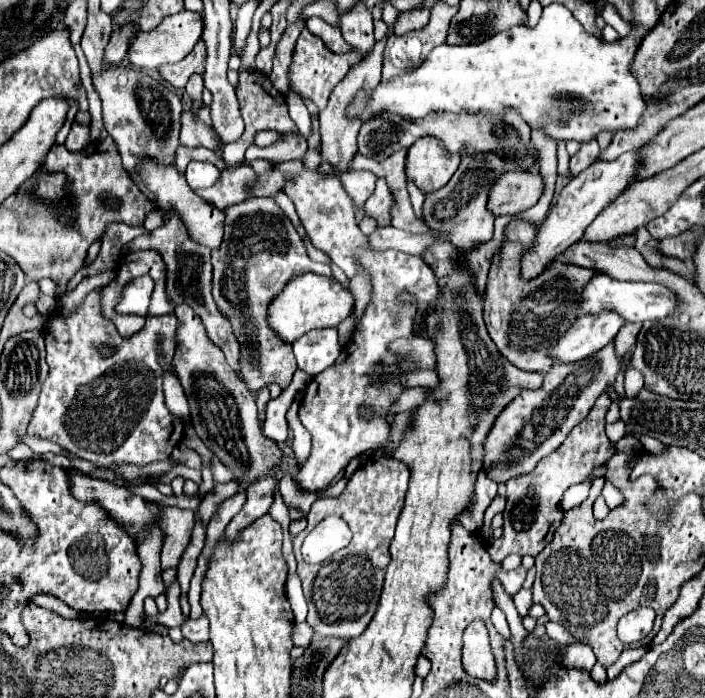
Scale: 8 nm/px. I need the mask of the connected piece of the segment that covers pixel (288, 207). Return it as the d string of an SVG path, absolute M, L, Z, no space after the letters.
M279 192L275 197L275 202L285 210L285 214L293 220L293 226L299 226L301 224L301 220L299 220L299 216L297 216L297 212L295 212L295 208L293 208L293 204L291 204L291 200L287 198L287 194L285 192Z

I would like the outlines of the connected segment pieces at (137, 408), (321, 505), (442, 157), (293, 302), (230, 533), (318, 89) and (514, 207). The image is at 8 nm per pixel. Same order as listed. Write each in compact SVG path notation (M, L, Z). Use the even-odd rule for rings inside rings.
M93 290L87 296L85 304L71 318L55 316L45 328L49 376L43 382L41 398L29 422L27 434L51 440L61 448L75 452L79 458L101 466L115 466L115 464L143 466L149 462L165 460L175 448L185 426L181 418L173 416L167 410L163 396L165 370L161 366L161 358L167 360L167 364L171 366L171 374L175 374L173 368L173 356L177 348L175 332L177 332L177 316L165 314L165 316L149 316L143 330L133 334L131 338L119 336L115 324L101 318L99 290ZM101 346L113 346L113 354L103 356Z
M379 456L367 460L367 464L359 466L359 470L349 478L345 490L335 498L321 498L317 500L309 514L307 527L297 538L293 538L293 552L297 558L297 574L303 582L303 592L309 602L307 622L313 630L325 638L355 638L359 636L367 624L371 622L383 588L383 576L387 564L391 562L389 556L389 542L395 534L397 516L403 508L403 498L409 484L409 468L391 458ZM327 516L345 518L353 532L353 540L347 548L335 552L321 564L307 564L301 558L301 542L305 536Z
M433 136L419 138L407 154L407 176L415 180L423 194L443 188L459 166L459 156L451 156Z
M307 272L303 276L297 276L295 280L291 280L285 286L285 290L281 294L277 294L277 298L271 302L269 324L281 336L283 342L291 344L309 330L339 326L353 312L353 306L355 306L355 298L353 298L351 288L341 286L335 278Z
M265 476L263 480L255 482L249 490L247 490L247 502L243 506L243 510L229 522L229 526L225 528L225 536L227 540L235 540L235 536L239 536L239 532L243 528L247 528L247 524L255 522L259 516L267 514L271 504L273 504L273 490L275 490L275 476Z
M303 30L297 40L297 46L293 50L291 64L287 70L289 88L293 92L297 92L301 98L315 102L317 108L323 110L327 106L331 90L335 88L335 84L339 84L339 80L343 80L343 76L349 72L353 62L355 62L355 54L335 54L335 52L327 50L325 44L319 38L315 38L309 30ZM301 50L305 50L303 56L301 56Z
M505 172L489 194L489 210L495 216L517 214L537 204L543 196L545 182L537 172Z

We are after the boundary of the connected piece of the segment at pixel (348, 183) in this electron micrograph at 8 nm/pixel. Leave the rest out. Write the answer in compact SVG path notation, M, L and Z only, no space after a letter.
M351 170L339 176L345 192L349 194L349 198L353 200L353 204L363 206L365 200L373 194L375 190L375 180L377 176L373 172L367 170Z

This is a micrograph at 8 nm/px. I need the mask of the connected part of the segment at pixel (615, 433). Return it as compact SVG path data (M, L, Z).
M617 420L617 422L607 424L607 436L609 436L611 440L619 440L619 438L623 438L625 434L627 434L627 428L625 428L623 420Z

